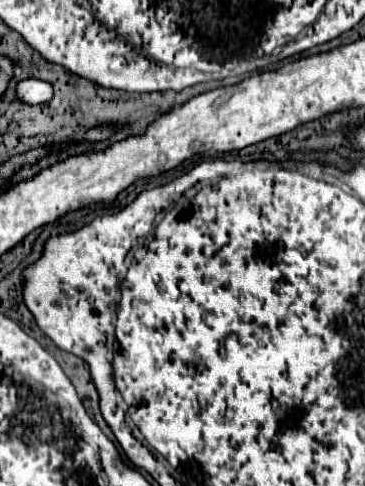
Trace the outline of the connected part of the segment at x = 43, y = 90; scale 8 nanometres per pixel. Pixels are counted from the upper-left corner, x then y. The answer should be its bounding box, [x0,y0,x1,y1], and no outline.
[16,78,54,104]

